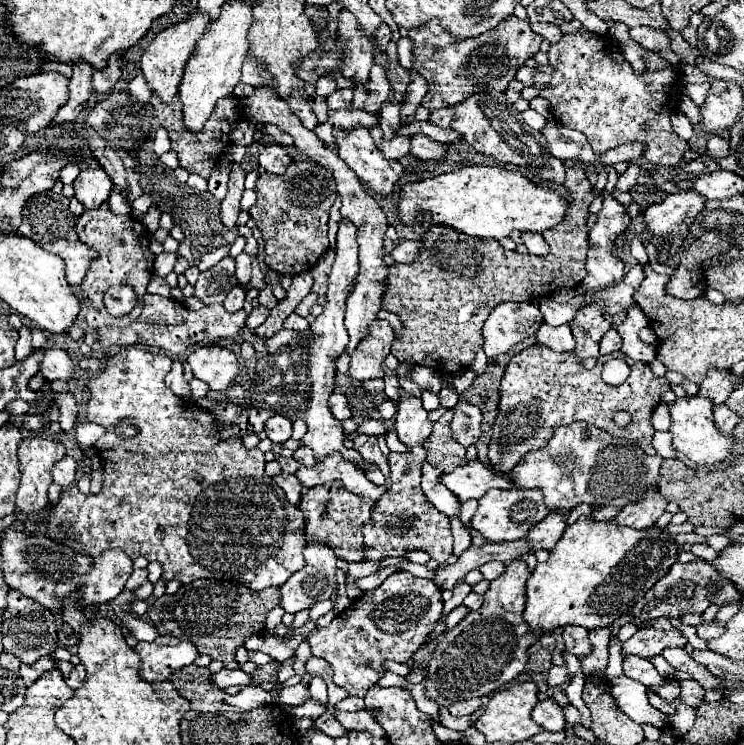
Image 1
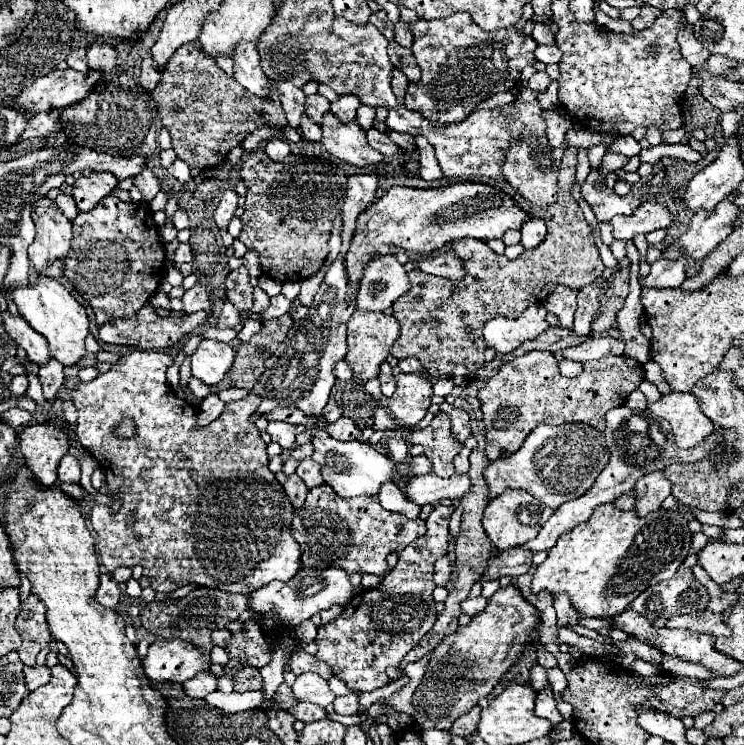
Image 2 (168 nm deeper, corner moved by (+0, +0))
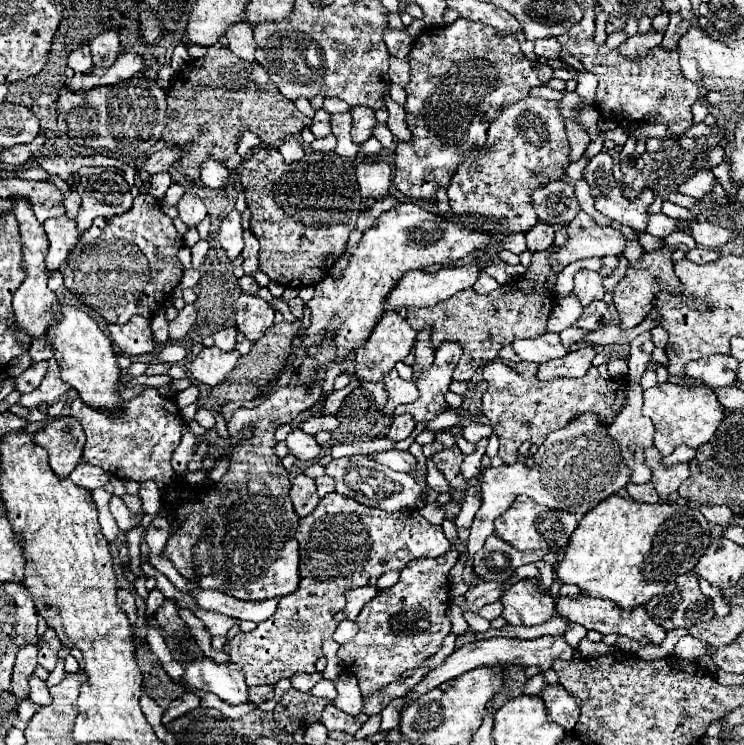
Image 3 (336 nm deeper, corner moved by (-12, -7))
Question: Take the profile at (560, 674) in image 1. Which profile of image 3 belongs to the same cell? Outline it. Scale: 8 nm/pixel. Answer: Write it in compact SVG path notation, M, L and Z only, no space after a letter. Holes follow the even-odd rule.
M536 674L536 676L532 676L532 678L528 680L528 684L524 686L524 694L538 694L538 696L540 696L546 686L548 686L548 684L546 684L544 676L542 676L542 674Z

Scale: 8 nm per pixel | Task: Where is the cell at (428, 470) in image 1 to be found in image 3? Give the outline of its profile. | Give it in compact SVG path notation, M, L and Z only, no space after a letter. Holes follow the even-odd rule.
M388 450L388 452L378 452L378 454L370 454L376 462L392 468L392 470L398 470L398 472L406 472L406 474L412 474L412 476L418 476L418 460L406 450L406 452L400 452L400 450Z

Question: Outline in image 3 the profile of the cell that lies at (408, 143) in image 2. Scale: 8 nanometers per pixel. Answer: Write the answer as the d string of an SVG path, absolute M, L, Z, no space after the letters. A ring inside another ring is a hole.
M388 98L388 112L390 112L390 116L388 116L388 128L390 128L390 132L394 134L394 138L398 140L398 142L404 142L404 140L412 140L410 138L410 130L408 130L408 124L404 122L404 108L400 108L396 102L392 102L392 98Z

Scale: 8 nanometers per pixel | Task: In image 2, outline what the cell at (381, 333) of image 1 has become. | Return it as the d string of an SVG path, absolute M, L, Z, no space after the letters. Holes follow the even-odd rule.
M356 309L348 321L348 353L344 361L348 363L352 375L360 381L374 379L378 375L380 365L386 361L390 345L398 339L400 325L394 317L388 317L384 313L372 313L372 311L360 311Z

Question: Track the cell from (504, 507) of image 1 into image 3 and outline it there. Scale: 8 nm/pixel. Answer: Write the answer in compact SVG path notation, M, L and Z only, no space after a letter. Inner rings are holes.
M518 496L514 500L514 504L510 506L508 512L504 512L500 518L496 518L494 522L496 526L496 534L510 546L514 546L516 550L538 550L538 548L548 548L552 544L564 548L574 532L574 528L578 526L578 520L574 514L568 514L564 510L552 510L546 506L536 504L532 498L528 496Z

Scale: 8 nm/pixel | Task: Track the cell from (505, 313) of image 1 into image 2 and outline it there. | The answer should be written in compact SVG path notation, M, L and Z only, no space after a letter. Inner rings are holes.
M538 303L530 305L520 319L496 317L488 321L484 327L484 339L488 347L496 349L496 353L510 353L524 341L536 339L546 329L550 329L546 323L546 309Z

